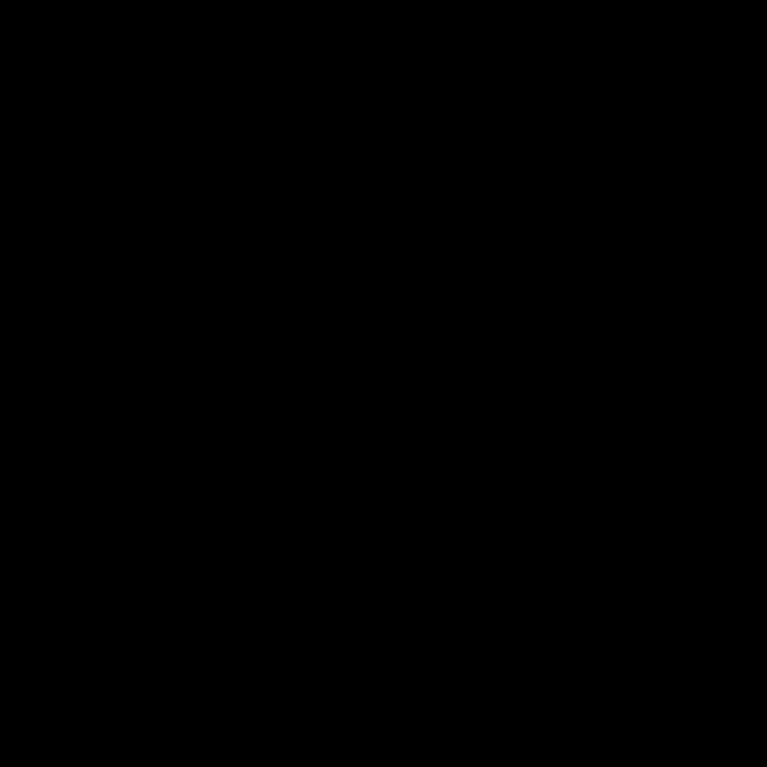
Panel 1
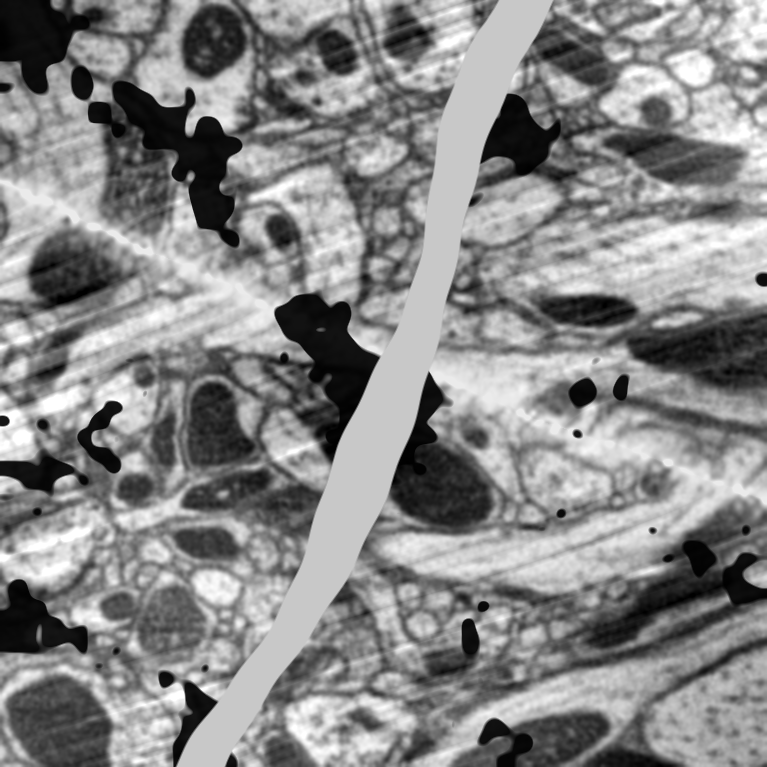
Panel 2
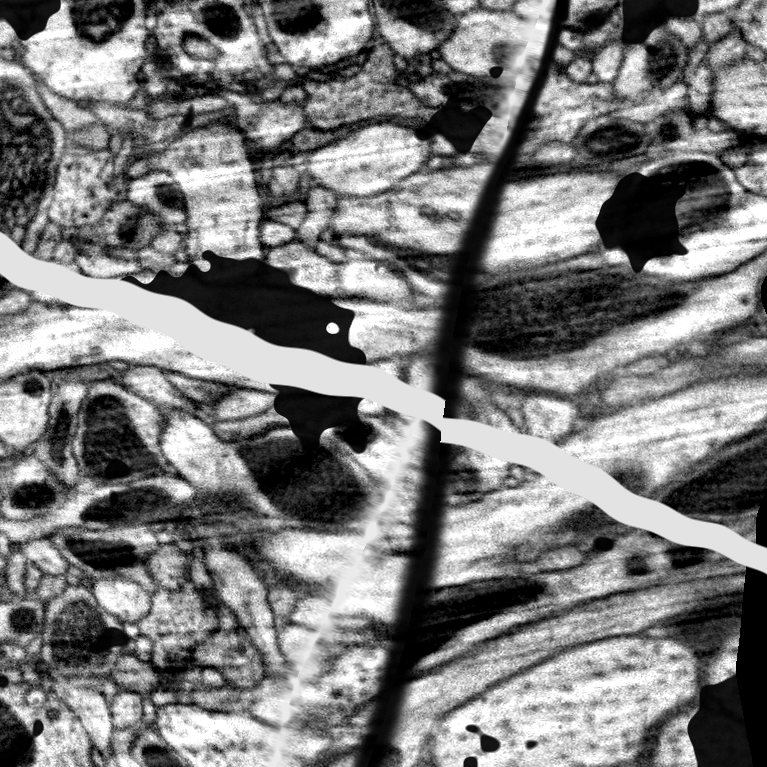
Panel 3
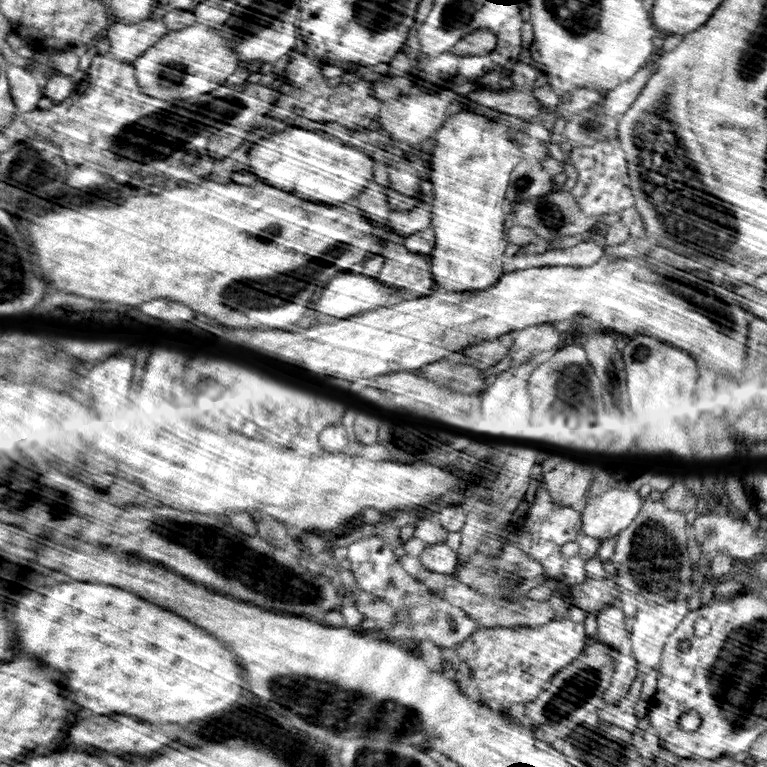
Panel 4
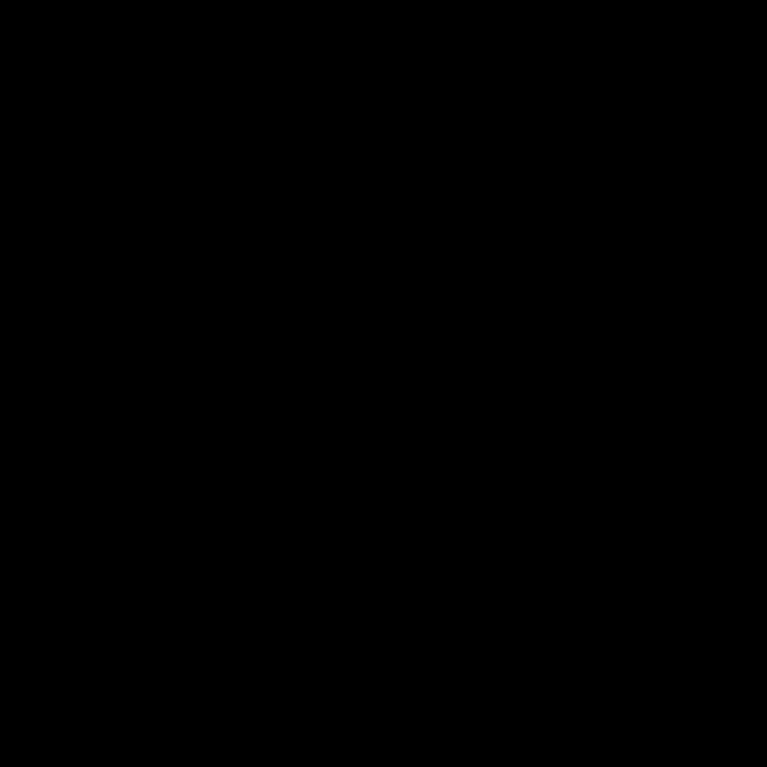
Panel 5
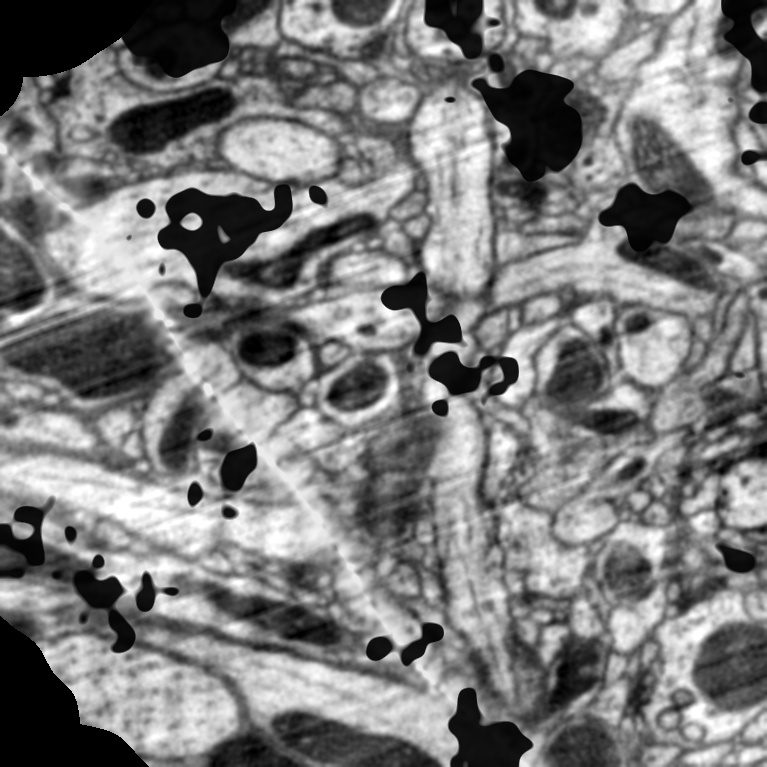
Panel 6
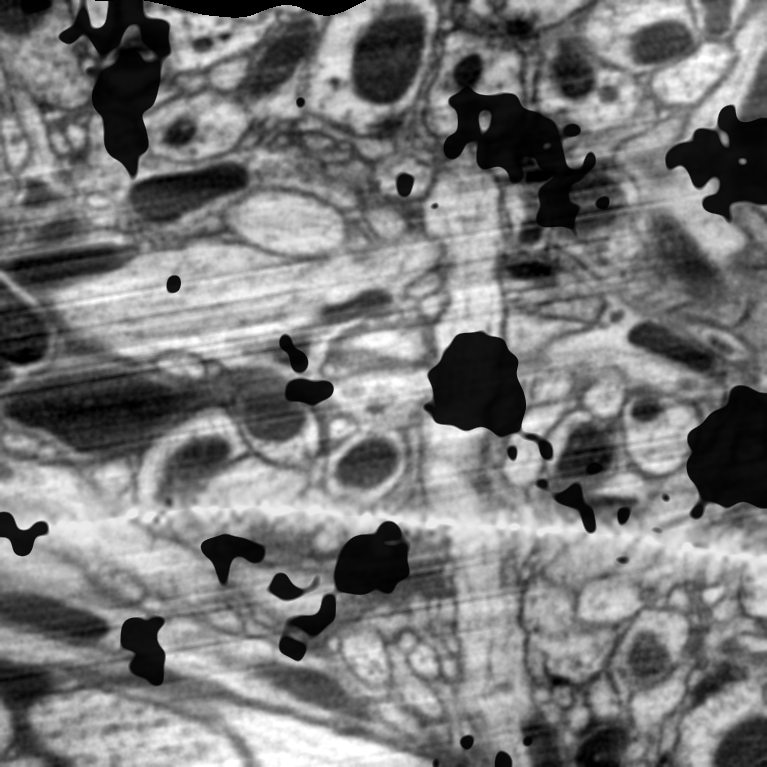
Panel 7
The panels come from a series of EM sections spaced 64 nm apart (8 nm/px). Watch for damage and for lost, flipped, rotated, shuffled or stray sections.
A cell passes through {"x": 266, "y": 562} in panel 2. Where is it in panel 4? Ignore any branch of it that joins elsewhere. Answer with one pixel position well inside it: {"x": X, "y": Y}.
{"x": 569, "y": 483}

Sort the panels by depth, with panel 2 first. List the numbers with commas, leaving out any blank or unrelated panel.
2, 3, 4, 6, 7

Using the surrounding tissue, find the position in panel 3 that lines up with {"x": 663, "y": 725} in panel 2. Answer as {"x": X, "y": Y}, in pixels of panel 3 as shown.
{"x": 459, "y": 743}

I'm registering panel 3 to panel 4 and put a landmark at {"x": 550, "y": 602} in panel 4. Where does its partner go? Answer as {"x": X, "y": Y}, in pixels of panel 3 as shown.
{"x": 184, "y": 684}

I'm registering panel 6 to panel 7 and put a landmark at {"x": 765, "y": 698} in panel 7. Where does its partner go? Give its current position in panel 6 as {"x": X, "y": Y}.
{"x": 746, "y": 606}

